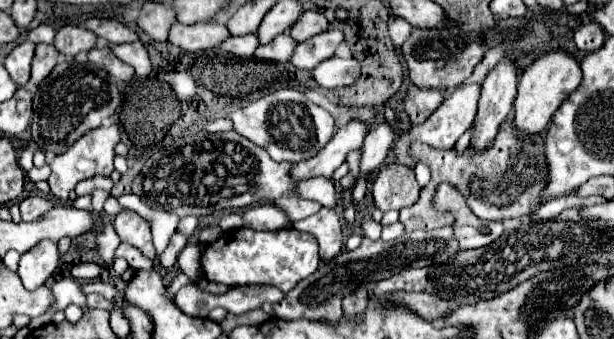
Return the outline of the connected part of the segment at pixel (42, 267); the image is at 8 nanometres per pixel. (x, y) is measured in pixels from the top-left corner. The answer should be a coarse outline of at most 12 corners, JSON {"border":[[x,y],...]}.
{"border":[[42,242],[22,254],[18,276],[28,290],[58,266],[58,246]]}

